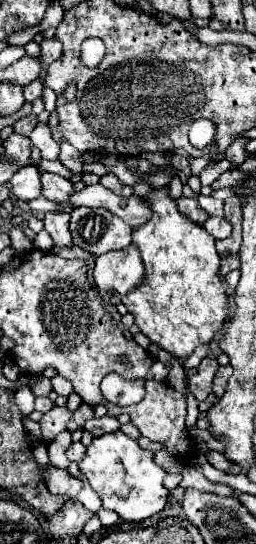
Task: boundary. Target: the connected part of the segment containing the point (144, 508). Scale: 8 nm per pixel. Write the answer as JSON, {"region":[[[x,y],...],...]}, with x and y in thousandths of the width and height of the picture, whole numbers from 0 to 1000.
{"region":[[[477,792],[367,803],[305,858],[352,895],[391,910],[398,932],[453,939],[484,958],[563,958],[633,939],[648,928],[656,899],[633,895],[648,866],[594,847],[586,829],[547,825],[547,818]]]}

